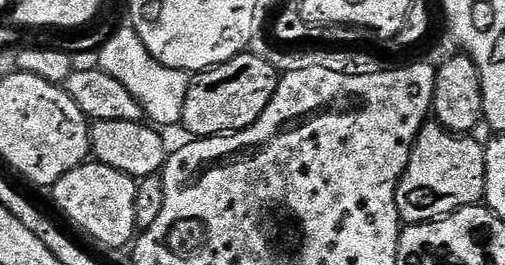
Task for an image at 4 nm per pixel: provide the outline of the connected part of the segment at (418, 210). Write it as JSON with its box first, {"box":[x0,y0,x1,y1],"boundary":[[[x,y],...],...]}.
{"box":[396,122,485,225],"boundary":[[[435,122],[425,123],[416,136],[412,153],[408,159],[406,170],[396,187],[396,205],[400,211],[401,221],[405,225],[427,224],[429,220],[439,220],[471,204],[480,204],[484,200],[484,161],[485,145],[474,142],[471,135],[447,132],[442,125]]]}

